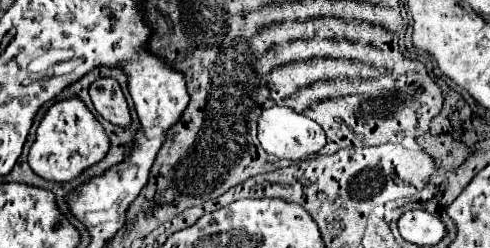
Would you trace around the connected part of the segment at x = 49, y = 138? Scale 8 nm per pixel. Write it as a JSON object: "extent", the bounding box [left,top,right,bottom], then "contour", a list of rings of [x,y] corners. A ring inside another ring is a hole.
{"extent":[28,97,108,181],"contour":[[[78,97],[56,101],[42,117],[36,129],[36,141],[28,153],[28,165],[36,175],[54,181],[76,179],[86,167],[98,163],[108,153],[108,135]]]}

